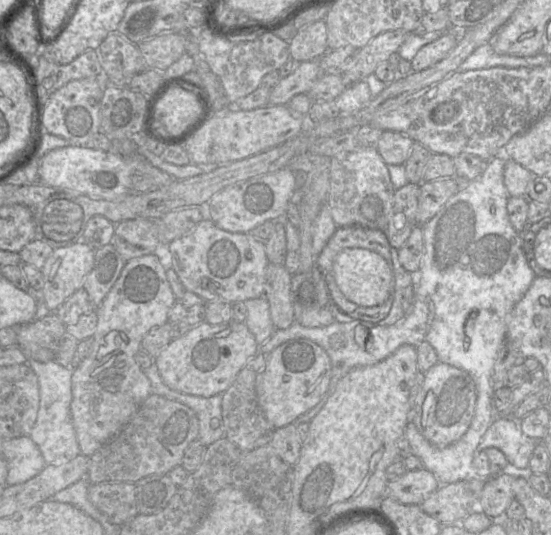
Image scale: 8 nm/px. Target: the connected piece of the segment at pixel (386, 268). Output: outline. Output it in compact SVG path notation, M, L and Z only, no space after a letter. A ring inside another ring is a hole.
M368 249L342 250L334 259L333 276L345 298L360 307L379 306L394 291L394 274L390 264L381 255Z

